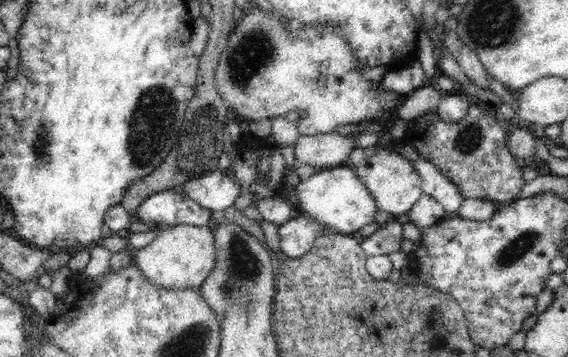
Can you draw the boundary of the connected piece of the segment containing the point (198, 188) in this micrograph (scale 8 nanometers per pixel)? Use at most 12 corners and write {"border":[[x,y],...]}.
{"border":[[220,168],[187,180],[211,212],[239,205],[240,185]]}

